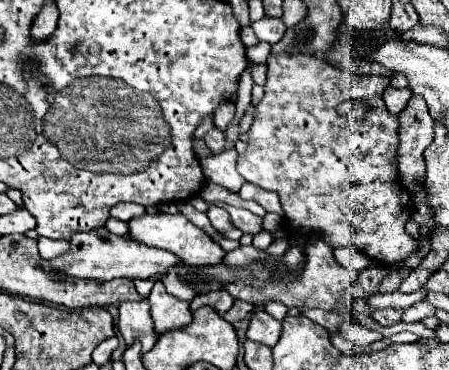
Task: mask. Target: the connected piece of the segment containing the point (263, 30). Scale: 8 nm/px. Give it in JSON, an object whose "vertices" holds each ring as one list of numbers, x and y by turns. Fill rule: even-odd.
{"vertices":[[263,17,261,21,255,21,251,27,253,27,255,35,259,37,259,41,267,41,271,45,277,43,287,29,279,17]]}

